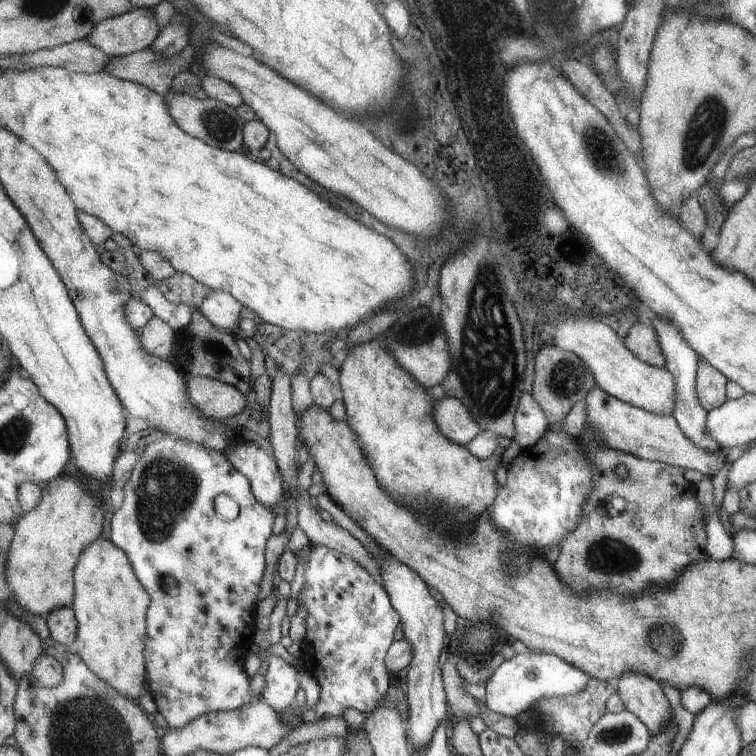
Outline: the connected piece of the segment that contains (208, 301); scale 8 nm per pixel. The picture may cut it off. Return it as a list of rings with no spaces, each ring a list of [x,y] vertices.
[[[213,289],[198,308],[215,327],[239,334],[242,305],[232,293]]]

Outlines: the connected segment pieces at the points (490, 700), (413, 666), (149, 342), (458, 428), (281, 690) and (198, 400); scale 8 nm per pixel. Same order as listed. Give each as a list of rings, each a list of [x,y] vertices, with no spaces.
[[[532,650],[524,653],[516,653],[512,659],[500,663],[500,666],[496,668],[486,683],[485,695],[487,708],[490,708],[490,710],[496,712],[496,714],[502,713],[516,717],[517,714],[522,711],[531,711],[533,704],[537,703],[541,698],[569,695],[583,691],[589,683],[589,678],[590,676],[586,675],[577,665],[570,664],[569,661],[565,661],[562,657],[556,656],[555,654],[541,653],[540,651]]]
[[[390,555],[390,560],[388,562],[382,562],[382,560],[377,560],[380,563],[381,569],[383,570],[383,587],[388,590],[389,599],[392,601],[392,605],[400,614],[401,617],[401,627],[404,633],[404,636],[410,641],[412,650],[413,650],[413,659],[412,662],[407,666],[405,673],[402,674],[403,685],[405,689],[405,695],[407,696],[407,708],[408,708],[408,718],[407,723],[409,724],[409,735],[410,740],[414,743],[415,750],[418,748],[425,748],[430,744],[430,741],[433,739],[434,731],[436,727],[442,720],[452,718],[452,715],[448,714],[446,706],[446,692],[444,692],[444,684],[442,684],[442,672],[440,672],[440,662],[438,662],[438,656],[442,654],[442,648],[444,648],[444,640],[446,640],[446,632],[444,632],[444,614],[442,614],[442,606],[440,606],[440,602],[436,602],[434,598],[432,598],[432,594],[430,594],[430,590],[428,590],[428,586],[426,586],[425,580],[422,580],[422,577],[414,570],[411,569],[409,566],[406,566],[404,563],[396,560],[394,557]]]
[[[154,315],[142,327],[142,344],[149,353],[169,360],[170,349],[178,334],[170,324]]]
[[[454,397],[436,400],[433,416],[439,431],[461,445],[467,445],[482,432],[466,405]]]
[[[267,653],[263,655],[263,660],[268,662],[264,688],[261,692],[263,700],[281,712],[293,703],[296,691],[300,688],[300,675],[294,665],[290,665],[281,657]]]
[[[188,376],[187,392],[201,414],[216,421],[238,414],[247,403],[237,388],[208,377]]]

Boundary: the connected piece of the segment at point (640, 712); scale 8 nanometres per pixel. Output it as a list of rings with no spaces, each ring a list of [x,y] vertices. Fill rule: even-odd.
[[[630,669],[615,681],[625,708],[640,718],[652,735],[661,731],[670,719],[674,720],[670,703],[657,680]]]

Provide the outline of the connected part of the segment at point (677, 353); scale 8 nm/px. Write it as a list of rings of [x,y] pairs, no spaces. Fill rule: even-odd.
[[[656,316],[652,319],[651,325],[655,328],[660,348],[662,349],[664,358],[666,359],[666,367],[675,376],[675,393],[677,400],[675,402],[675,410],[673,417],[677,420],[681,431],[686,435],[690,442],[693,442],[698,448],[704,451],[720,451],[718,441],[707,435],[705,422],[708,411],[702,408],[696,392],[696,373],[697,364],[700,361],[699,354],[689,347],[689,344],[682,338],[680,329],[671,322],[662,320]]]

